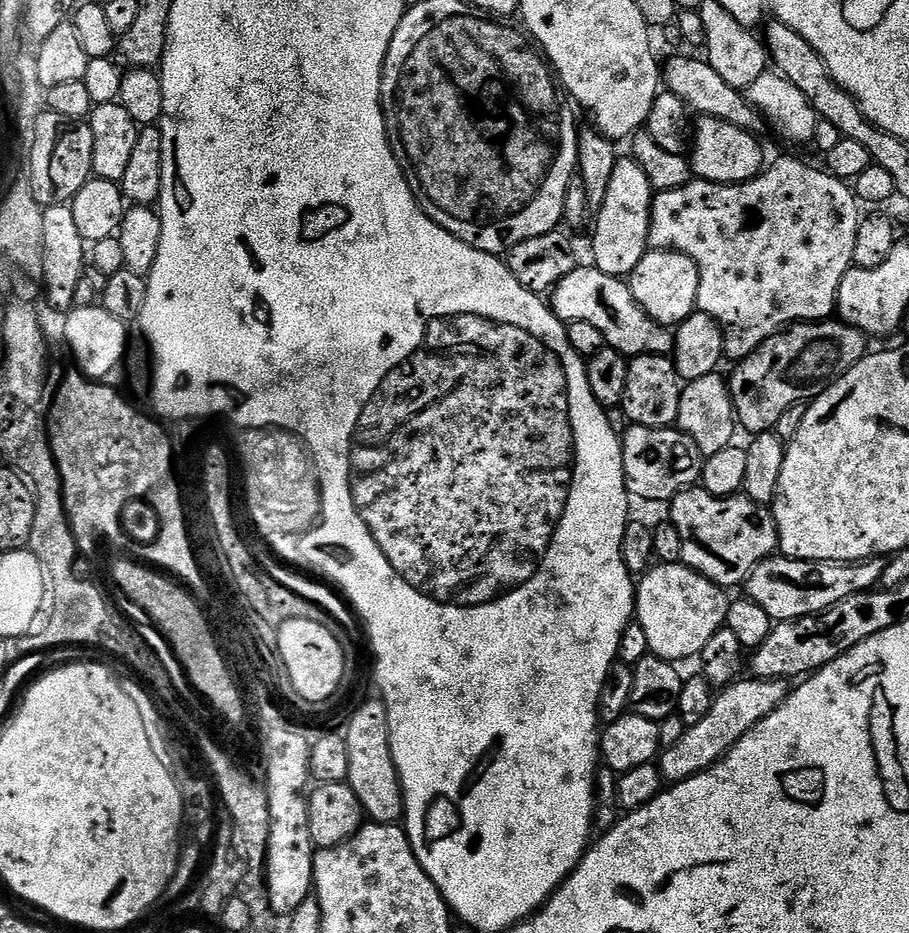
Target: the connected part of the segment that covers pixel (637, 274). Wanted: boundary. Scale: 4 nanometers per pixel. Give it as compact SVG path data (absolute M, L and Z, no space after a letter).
M649 250L644 253L642 262L634 266L632 275L627 277L626 283L644 313L655 324L661 324L663 328L672 330L687 316L697 311L696 300L700 296L699 281L698 266L690 258L686 258L686 254Z

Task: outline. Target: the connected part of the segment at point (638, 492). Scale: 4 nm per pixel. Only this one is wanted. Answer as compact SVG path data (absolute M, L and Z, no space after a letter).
M632 424L622 437L624 449L624 480L628 483L629 497L640 500L672 499L685 488L693 487L699 481L704 469L705 457L698 450L698 442L677 430L670 428L647 428Z

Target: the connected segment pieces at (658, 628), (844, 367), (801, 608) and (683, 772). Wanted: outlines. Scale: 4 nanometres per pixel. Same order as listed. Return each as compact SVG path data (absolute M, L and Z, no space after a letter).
M657 563L639 577L634 620L642 626L642 630L646 630L646 642L651 655L662 660L679 662L678 660L688 660L691 656L692 659L699 657L706 642L714 638L719 628L725 627L729 603L730 596L725 589L692 568L686 567L684 563Z
M797 322L787 330L781 330L762 346L758 346L744 360L735 365L732 380L727 381L728 393L732 396L732 409L736 411L739 427L748 434L771 432L786 410L796 404L811 402L821 396L840 376L850 369L869 351L869 341L863 332L843 322Z
M773 554L748 576L746 596L757 603L773 622L801 620L803 616L818 616L854 594L873 591L883 581L884 565L885 561L880 558L858 564L831 564L821 560L792 560L788 556Z
M741 678L735 684L721 687L715 693L710 714L706 714L702 722L687 725L681 740L661 751L658 757L660 775L669 785L673 785L705 772L713 764L717 764L747 732L754 730L754 726L762 722L762 718L774 714L774 710L778 710L778 706L788 697L789 691L789 685L783 680L755 678Z

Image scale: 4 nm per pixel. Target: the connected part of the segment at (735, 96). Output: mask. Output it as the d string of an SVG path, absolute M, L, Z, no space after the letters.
M672 56L668 60L668 65L665 63L662 68L662 84L665 89L674 94L678 94L678 98L682 98L682 102L691 110L697 117L713 116L722 122L730 122L730 126L738 126L744 132L760 134L763 128L766 128L766 121L760 115L758 110L754 110L750 106L747 95L741 89L728 85L723 78L718 75L709 65L707 59L691 60L688 56Z

